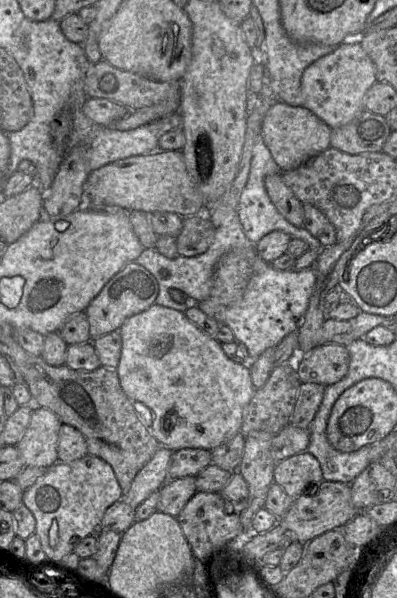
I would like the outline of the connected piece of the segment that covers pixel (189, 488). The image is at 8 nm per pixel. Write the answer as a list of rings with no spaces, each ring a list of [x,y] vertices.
[[[187,476],[168,481],[159,489],[160,499],[157,506],[159,512],[177,517],[188,501],[197,492],[196,476]]]

